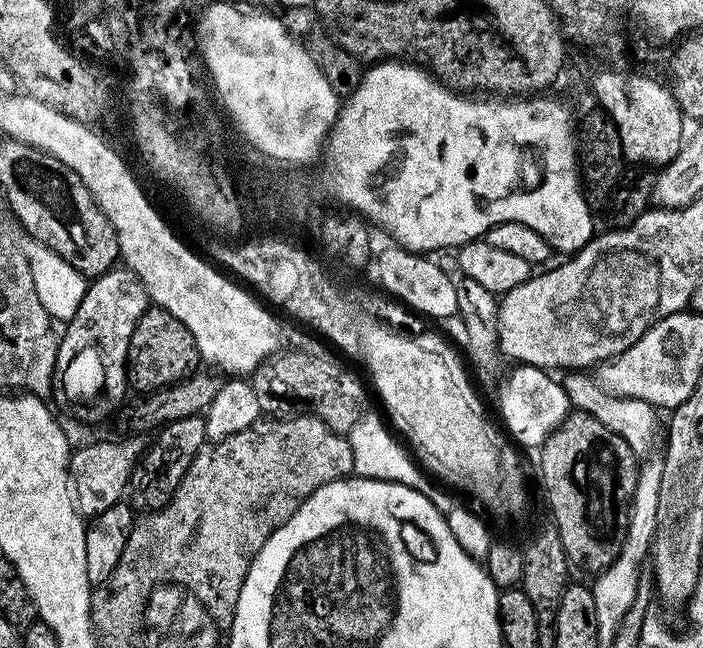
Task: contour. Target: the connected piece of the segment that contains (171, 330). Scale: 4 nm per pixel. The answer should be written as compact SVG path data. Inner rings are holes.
M149 306L142 318L136 320L134 334L128 347L128 363L126 365L126 380L129 385L137 388L137 393L143 394L150 390L158 390L170 386L197 371L202 364L202 348L198 345L198 337L190 334L174 314L164 308Z

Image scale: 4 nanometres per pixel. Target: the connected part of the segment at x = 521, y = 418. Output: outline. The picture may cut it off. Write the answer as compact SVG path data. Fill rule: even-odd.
M517 363L512 373L499 381L500 416L508 427L507 435L517 440L517 445L525 444L532 450L539 449L551 432L557 428L570 411L570 401L565 385L555 380L555 375L545 369L529 364ZM509 374L509 376L508 376ZM508 376L508 377L507 377ZM520 443L520 444L519 444Z

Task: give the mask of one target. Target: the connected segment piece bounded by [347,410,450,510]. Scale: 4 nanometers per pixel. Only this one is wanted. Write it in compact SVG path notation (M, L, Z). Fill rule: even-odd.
M372 410L365 411L364 415L361 416L360 421L352 427L351 432L347 433L348 441L352 447L353 473L360 478L367 478L370 480L390 480L393 484L405 484L414 490L418 490L426 498L430 498L430 502L434 502L437 508L441 510L447 509L450 501L435 488L437 485L421 471L417 461L410 455L409 449L393 435L389 425L385 423L383 419L381 420L382 421L372 413Z

